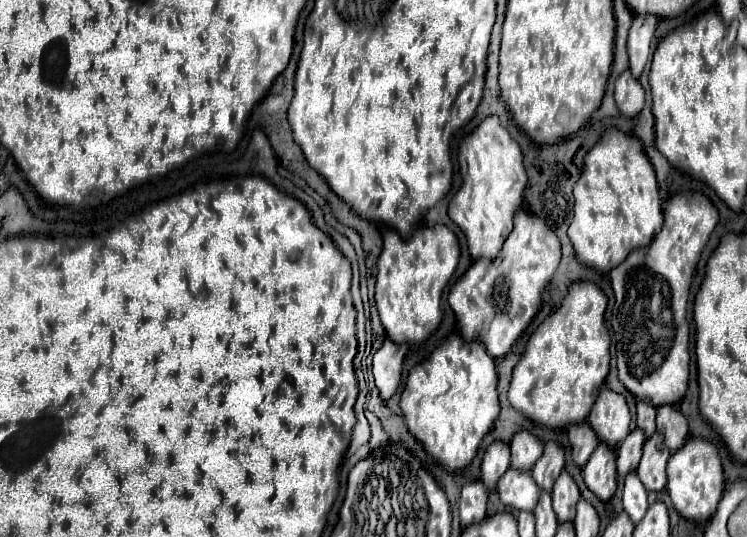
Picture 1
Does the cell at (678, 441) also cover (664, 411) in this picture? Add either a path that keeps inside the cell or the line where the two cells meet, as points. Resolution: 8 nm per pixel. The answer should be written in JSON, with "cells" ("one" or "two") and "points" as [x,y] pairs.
{"cells":"one","points":[[669,426]]}

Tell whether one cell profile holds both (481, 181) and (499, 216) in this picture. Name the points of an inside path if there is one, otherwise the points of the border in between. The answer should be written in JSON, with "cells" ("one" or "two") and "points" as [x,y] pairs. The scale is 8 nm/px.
{"cells":"one","points":[[487,206]]}

